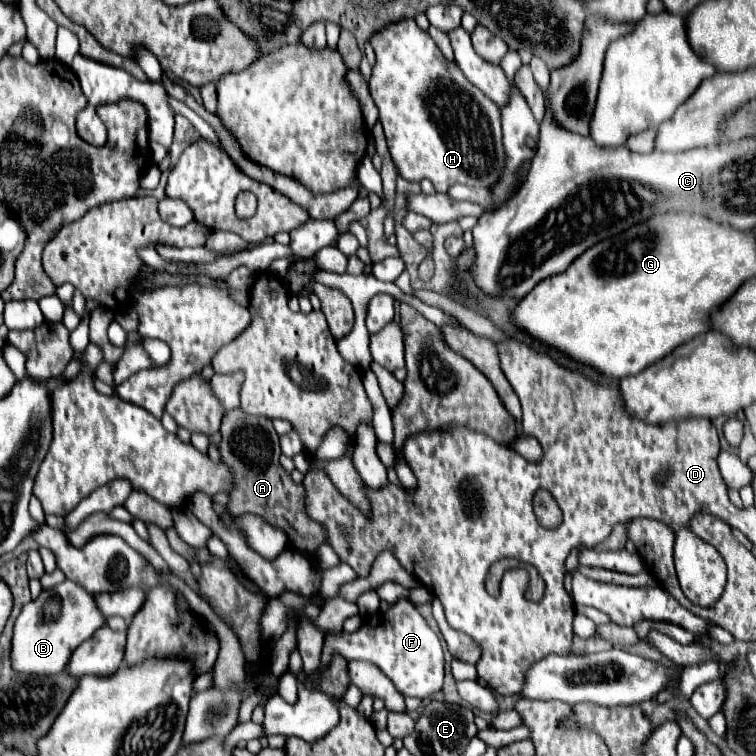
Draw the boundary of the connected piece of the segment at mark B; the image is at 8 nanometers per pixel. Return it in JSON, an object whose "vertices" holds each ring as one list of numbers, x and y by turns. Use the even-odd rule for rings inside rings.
{"vertices":[[64,580,62,584,54,586,54,590,44,590,38,600,32,600,22,608,22,614,16,620,14,626,14,638,12,638,12,668,18,674,58,674,66,668,72,652,88,640,98,628,106,624,106,618,102,616,94,596,80,588,72,580],[50,598,56,598,60,602,60,612,54,620,46,620,44,606]]}

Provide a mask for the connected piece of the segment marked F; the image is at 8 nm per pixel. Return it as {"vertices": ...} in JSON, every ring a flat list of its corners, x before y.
{"vertices":[[400,600,398,604,390,606,386,612,378,612,370,616,360,630,348,634,325,634,321,664,319,670,311,675,301,672,298,681,317,680,320,672,328,666,334,653,339,653,348,661,366,660,377,665,392,682,396,690,404,696,414,696,420,700,430,698,432,694,440,692,444,682,444,654,438,636,426,624,422,614,416,610,414,604]]}

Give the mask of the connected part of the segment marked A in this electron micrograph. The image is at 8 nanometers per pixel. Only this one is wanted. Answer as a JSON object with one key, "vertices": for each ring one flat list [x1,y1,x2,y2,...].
{"vertices":[[242,410,226,412,222,418,222,440,218,444,220,458,232,470,232,490,228,492,228,512,232,516,256,514,264,522,282,530,288,536,290,548,302,554,308,562,318,564,316,550,328,542,326,528,306,514,306,490,296,486,290,474,280,466,280,442,278,434,270,422,264,422,264,428,250,428,248,414]]}

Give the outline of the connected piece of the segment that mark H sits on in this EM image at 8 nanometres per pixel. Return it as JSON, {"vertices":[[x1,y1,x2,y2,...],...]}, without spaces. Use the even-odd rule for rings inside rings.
{"vertices":[[404,18,392,22,380,28,370,42,376,52,376,64,368,84,380,110,380,122,384,126,388,150,396,164,398,176,410,182,428,178,436,186,436,192,448,192,448,188,454,184,466,184,472,188,492,186,500,178,504,166,500,108,492,104,492,100,488,100,488,96,484,96,476,86,472,86,454,62,448,62,442,56,430,34,420,30,414,20],[446,100,452,100,450,104,454,104,454,108,444,108]]}

